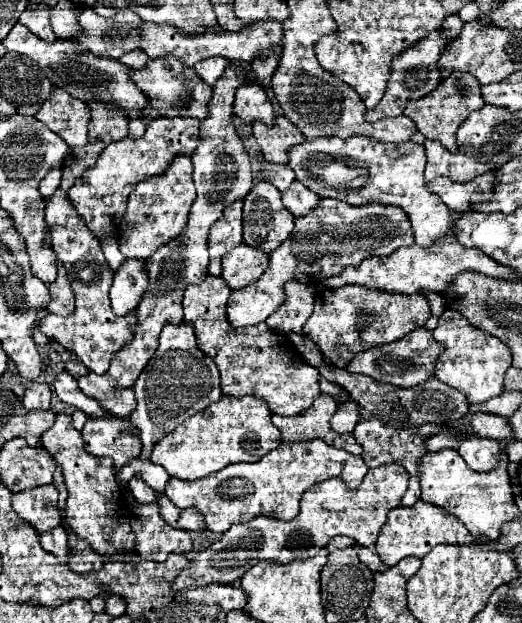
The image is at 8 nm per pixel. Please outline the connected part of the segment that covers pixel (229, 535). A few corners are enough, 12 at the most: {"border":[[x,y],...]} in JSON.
{"border":[[404,466],[312,486],[292,522],[232,526],[174,590],[230,584],[260,560],[314,556],[332,536],[376,544],[408,488]]}

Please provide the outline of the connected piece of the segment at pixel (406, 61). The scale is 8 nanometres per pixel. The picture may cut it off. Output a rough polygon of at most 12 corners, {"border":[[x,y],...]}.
{"border":[[432,30],[392,62],[384,98],[364,118],[400,116],[440,84],[440,54],[452,44]]}

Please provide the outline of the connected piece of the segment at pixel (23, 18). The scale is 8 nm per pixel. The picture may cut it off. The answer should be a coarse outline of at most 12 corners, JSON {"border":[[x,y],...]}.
{"border":[[46,2],[26,6],[18,22],[42,40],[56,40]]}

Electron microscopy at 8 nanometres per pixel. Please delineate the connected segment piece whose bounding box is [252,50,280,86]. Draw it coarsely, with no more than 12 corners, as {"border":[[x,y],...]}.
{"border":[[280,50],[266,60],[254,60],[252,68],[262,86],[270,84]]}

